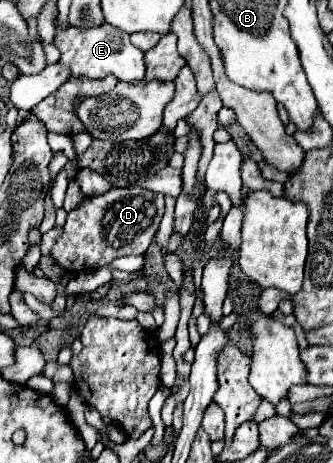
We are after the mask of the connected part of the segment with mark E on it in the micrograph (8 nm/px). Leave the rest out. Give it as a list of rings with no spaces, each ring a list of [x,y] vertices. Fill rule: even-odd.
[[[104,24],[100,28],[92,30],[80,30],[70,26],[68,30],[58,28],[56,42],[58,50],[62,52],[60,64],[68,66],[72,70],[72,76],[90,76],[90,78],[104,78],[108,74],[114,74],[122,82],[136,82],[144,80],[146,64],[144,64],[144,52],[134,48],[130,42],[130,36],[110,24]]]

